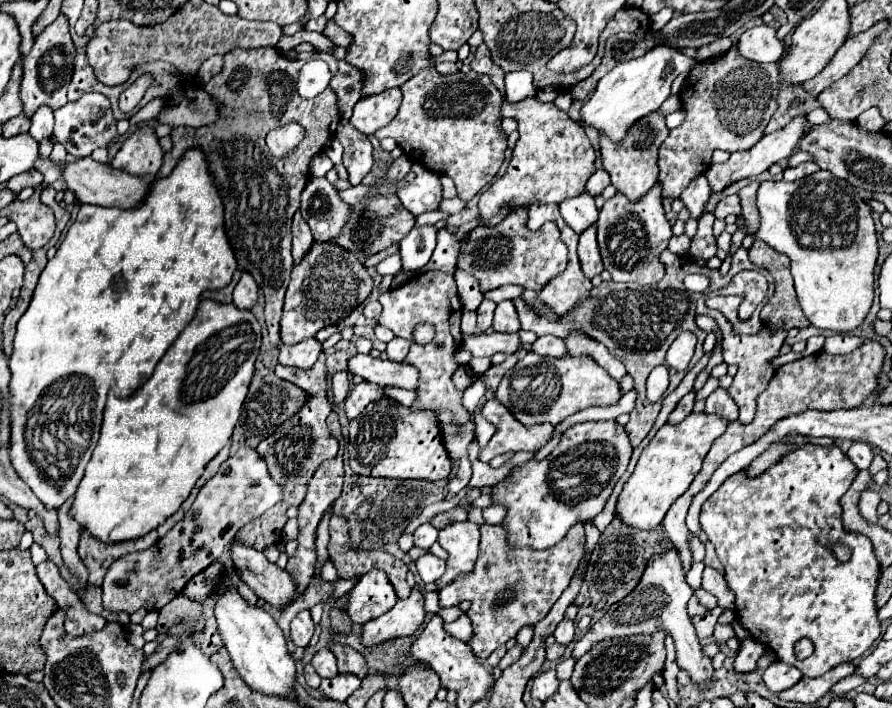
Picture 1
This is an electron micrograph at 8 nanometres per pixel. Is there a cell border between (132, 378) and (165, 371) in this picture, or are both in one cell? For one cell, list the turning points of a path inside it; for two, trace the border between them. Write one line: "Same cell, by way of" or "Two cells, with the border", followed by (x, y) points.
Two cells, with the border (129, 398), (136, 393), (138, 388), (141, 388), (141, 385), (144, 385), (149, 380), (149, 377), (152, 377), (158, 362), (167, 352)

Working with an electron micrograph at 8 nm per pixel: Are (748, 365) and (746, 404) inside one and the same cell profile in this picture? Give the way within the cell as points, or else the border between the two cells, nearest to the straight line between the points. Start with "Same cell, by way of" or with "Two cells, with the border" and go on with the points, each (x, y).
Same cell, by way of (758, 384)

